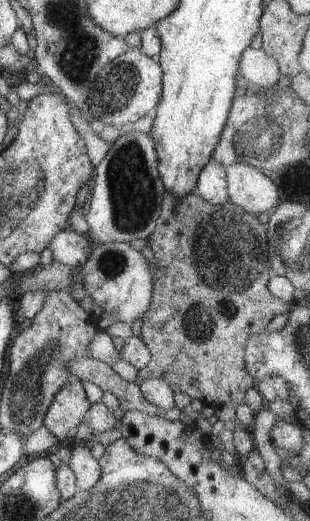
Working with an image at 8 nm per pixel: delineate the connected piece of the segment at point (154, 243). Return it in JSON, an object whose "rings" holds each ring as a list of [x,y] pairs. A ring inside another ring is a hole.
{"rings":[[[165,190],[163,195],[161,212],[157,219],[155,230],[151,233],[148,239],[148,245],[152,247],[155,253],[156,262],[151,265],[153,273],[153,294],[150,302],[150,307],[146,310],[146,313],[141,317],[142,327],[141,335],[142,341],[146,344],[146,347],[150,350],[151,360],[148,365],[145,365],[139,370],[137,379],[138,382],[148,378],[158,378],[164,380],[171,388],[172,391],[177,394],[178,392],[184,392],[189,395],[192,400],[203,401],[205,405],[213,408],[214,410],[221,407],[237,407],[237,405],[244,404],[244,395],[249,387],[255,387],[255,379],[243,370],[245,361],[245,347],[248,338],[252,334],[258,334],[264,331],[264,328],[273,317],[276,317],[280,313],[289,313],[292,305],[287,304],[285,301],[278,299],[275,295],[272,295],[268,289],[267,283],[271,278],[272,273],[270,271],[270,261],[268,261],[268,245],[266,245],[266,233],[264,233],[264,225],[254,217],[244,211],[241,207],[234,205],[232,202],[225,203],[224,205],[212,205],[207,201],[204,201],[199,195],[196,195],[193,191],[186,194],[183,198],[177,198],[173,196],[168,190]]]}

